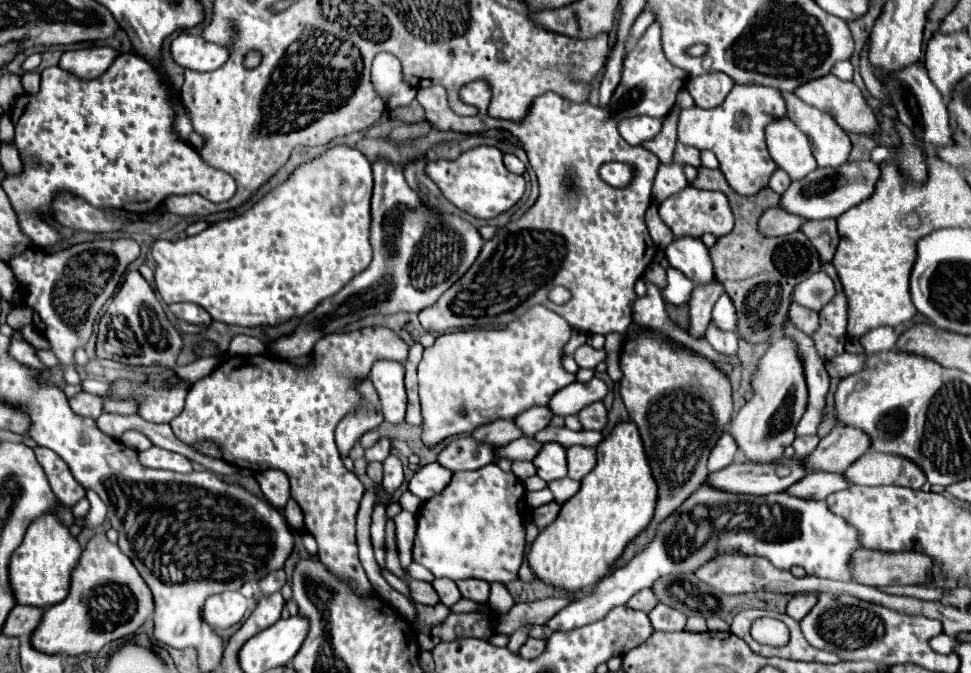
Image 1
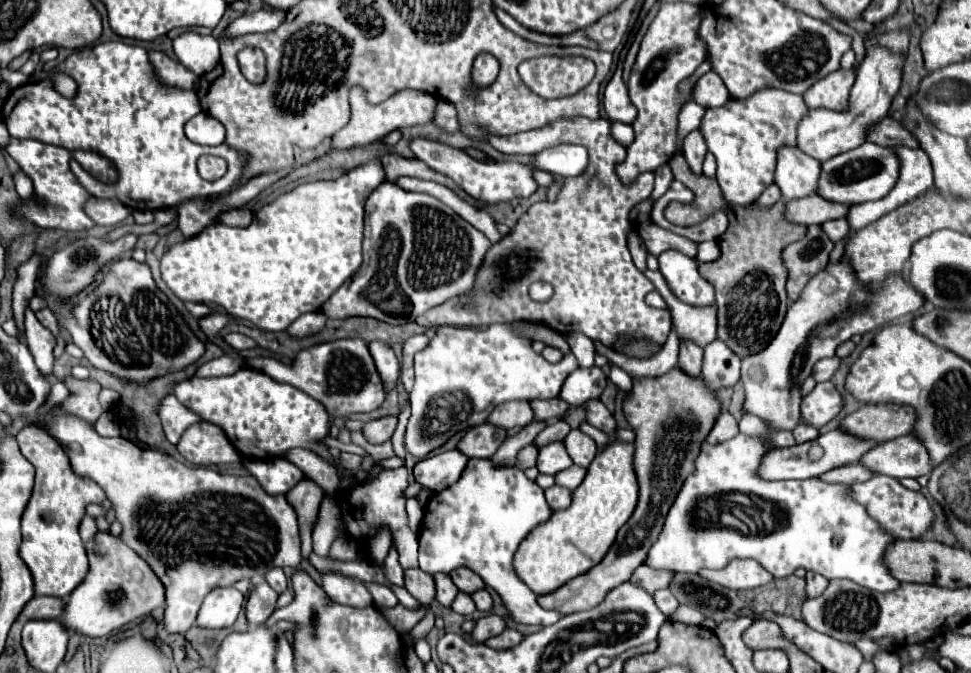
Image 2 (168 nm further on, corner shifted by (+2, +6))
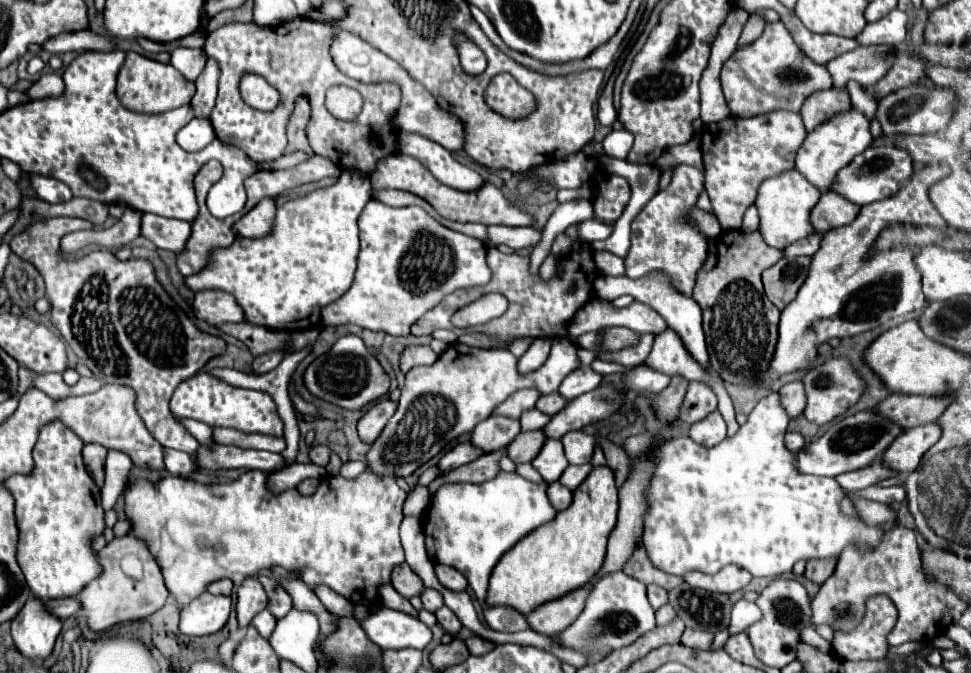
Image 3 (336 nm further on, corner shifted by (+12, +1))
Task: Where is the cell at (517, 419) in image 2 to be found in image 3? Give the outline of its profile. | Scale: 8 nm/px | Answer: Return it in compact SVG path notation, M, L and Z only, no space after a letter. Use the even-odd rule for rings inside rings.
M520 389L516 393L512 393L496 411L494 415L516 415L520 417L522 411L526 409L532 409L536 405L540 397L540 391L538 389Z

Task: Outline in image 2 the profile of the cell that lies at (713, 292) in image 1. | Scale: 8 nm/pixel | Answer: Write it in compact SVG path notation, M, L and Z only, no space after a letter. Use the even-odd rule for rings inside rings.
M682 340L680 342L678 366L682 366L682 370L686 370L686 374L698 376L700 370L702 370L702 354L704 354L704 350L696 342Z

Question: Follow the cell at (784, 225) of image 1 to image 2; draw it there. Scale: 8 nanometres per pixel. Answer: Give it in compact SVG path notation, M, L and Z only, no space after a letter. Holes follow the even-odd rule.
M812 194L806 198L788 200L784 208L784 218L792 224L824 224L826 220L842 218L848 214L848 206L838 206L836 202L826 202L824 198Z

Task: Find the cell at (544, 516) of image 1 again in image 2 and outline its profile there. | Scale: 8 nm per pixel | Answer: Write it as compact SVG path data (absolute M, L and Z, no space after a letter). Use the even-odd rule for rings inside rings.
M552 486L544 494L546 494L546 502L550 504L550 508L554 512L568 508L570 502L572 502L572 490L566 490L566 488L560 488L560 486Z

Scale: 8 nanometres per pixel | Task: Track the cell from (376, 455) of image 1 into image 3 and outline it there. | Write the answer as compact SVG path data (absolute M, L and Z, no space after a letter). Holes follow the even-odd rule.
M382 397L374 407L370 407L358 421L358 435L364 443L374 443L376 435L380 435L380 431L384 429L384 425L388 423L388 419L394 415L398 403L392 399Z

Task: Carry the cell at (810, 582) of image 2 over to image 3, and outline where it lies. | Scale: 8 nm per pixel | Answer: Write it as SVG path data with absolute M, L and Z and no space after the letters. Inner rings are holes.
M810 559L804 575L816 583L824 583L824 579L828 579L834 573L834 567L836 559Z

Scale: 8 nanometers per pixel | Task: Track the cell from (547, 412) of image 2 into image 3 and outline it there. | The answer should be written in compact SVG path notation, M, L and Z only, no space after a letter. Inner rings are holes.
M552 393L552 395L542 395L536 403L536 409L540 409L546 415L556 415L558 411L562 411L566 405L566 399L562 399L560 393Z

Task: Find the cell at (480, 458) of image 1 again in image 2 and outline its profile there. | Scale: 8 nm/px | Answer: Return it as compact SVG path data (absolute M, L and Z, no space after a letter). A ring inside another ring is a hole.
M480 424L464 434L456 450L462 450L462 454L468 458L492 458L500 448L500 444L504 442L504 438L506 430L490 424Z

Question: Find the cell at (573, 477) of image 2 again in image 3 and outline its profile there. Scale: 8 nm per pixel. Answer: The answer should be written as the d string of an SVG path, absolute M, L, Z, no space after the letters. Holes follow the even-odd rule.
M586 463L586 465L570 465L570 467L566 467L566 471L562 473L562 477L560 477L560 483L564 483L568 489L576 489L586 477L588 477L588 473L592 471L594 467L590 465L590 463Z

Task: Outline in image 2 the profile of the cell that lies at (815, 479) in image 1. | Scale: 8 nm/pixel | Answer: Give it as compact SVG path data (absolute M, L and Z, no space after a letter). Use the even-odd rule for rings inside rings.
M856 462L856 464L846 464L846 466L832 468L826 474L818 476L818 480L832 482L832 484L856 484L856 482L864 482L870 476L872 476L872 472L868 472L862 464Z

